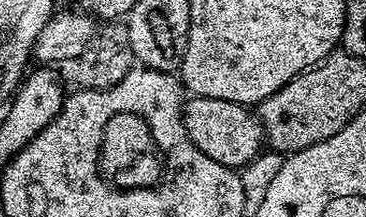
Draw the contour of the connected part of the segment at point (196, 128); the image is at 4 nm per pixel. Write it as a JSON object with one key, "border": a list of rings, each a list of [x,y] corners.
{"border":[[[189,97],[182,106],[184,127],[190,140],[203,154],[210,156],[223,166],[243,168],[261,153],[260,145],[265,145],[264,130],[257,115],[249,107],[240,106],[230,100]]]}

